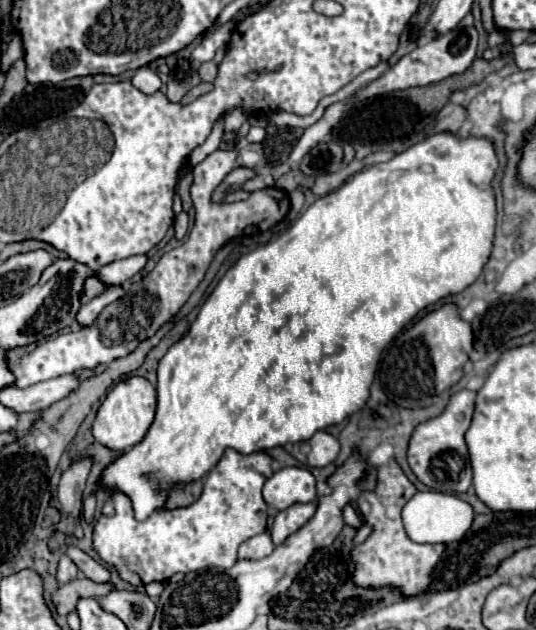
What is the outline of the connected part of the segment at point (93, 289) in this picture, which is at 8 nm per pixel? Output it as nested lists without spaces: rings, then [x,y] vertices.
[[[97,277],[85,279],[85,287],[83,287],[83,291],[81,291],[81,305],[89,303],[89,299],[101,295],[103,291],[107,291],[107,285],[101,283],[101,279],[97,279]]]

